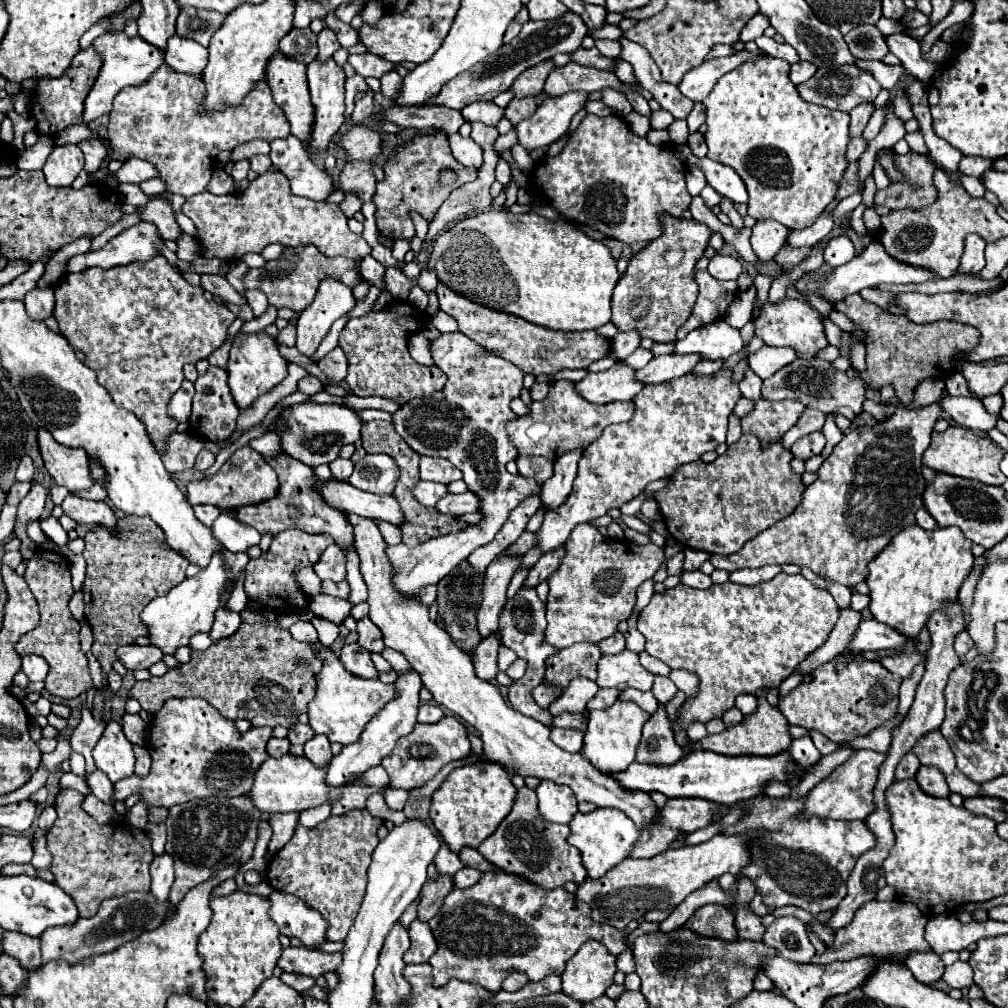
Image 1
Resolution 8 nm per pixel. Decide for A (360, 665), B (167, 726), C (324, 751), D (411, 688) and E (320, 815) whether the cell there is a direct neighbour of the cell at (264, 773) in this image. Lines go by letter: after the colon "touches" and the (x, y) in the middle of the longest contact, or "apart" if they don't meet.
A: apart
B: touches (255, 772)
C: touches (312, 762)
D: touches (335, 786)
E: touches (315, 806)

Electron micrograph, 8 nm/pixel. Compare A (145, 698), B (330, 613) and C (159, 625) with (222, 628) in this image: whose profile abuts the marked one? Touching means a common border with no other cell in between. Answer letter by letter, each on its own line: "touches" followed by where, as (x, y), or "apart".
A: touches (228, 636)
B: apart
C: touches (213, 619)

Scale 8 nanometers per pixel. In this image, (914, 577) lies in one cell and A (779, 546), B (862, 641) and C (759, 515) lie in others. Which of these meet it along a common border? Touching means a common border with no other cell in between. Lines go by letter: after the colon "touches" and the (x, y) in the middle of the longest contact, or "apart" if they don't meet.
A: touches (884, 548)
B: touches (892, 627)
C: apart

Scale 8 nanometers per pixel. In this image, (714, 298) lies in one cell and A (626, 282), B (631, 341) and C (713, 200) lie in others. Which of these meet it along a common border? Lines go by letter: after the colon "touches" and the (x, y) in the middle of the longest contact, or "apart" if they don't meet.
A: touches (693, 304)
B: apart
C: apart

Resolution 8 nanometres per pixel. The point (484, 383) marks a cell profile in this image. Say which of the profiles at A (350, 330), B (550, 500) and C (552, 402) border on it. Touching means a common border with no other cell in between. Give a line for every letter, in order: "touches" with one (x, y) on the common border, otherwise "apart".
A: touches (433, 392)
B: touches (541, 489)
C: touches (508, 434)

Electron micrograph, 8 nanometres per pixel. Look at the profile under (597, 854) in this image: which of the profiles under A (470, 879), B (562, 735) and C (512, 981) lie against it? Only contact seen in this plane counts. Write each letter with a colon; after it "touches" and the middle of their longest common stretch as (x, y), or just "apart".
A: apart
B: apart
C: apart

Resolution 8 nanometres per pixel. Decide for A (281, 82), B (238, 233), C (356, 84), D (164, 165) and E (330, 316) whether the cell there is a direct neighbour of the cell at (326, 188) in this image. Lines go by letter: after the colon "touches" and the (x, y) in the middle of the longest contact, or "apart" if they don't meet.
A: touches (298, 138)
B: touches (297, 194)
C: apart
D: touches (280, 138)
E: apart

